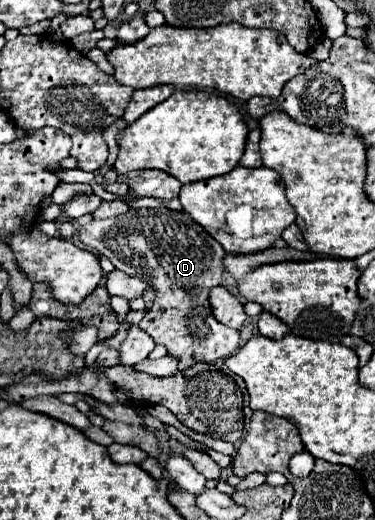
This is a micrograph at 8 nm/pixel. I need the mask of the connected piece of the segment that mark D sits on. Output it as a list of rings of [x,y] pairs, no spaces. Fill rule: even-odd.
[[[166,207],[130,209],[128,213],[118,215],[114,219],[92,221],[92,223],[80,227],[78,237],[92,251],[98,251],[100,255],[108,257],[116,269],[120,269],[128,275],[140,275],[150,285],[150,289],[154,291],[154,303],[146,311],[144,319],[140,321],[140,327],[156,343],[168,347],[170,355],[180,359],[180,367],[178,367],[180,371],[188,369],[200,361],[212,363],[220,357],[228,357],[238,347],[238,331],[216,321],[216,317],[212,315],[212,309],[210,309],[210,289],[220,285],[220,281],[226,273],[226,267],[224,267],[226,251],[188,213],[172,211]]]

